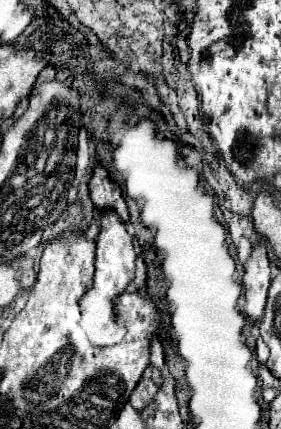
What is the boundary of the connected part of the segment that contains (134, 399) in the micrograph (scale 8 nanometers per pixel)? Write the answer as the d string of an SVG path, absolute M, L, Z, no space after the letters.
M146 373L146 375L140 379L140 383L136 385L136 389L132 391L132 395L130 395L130 405L136 407L138 411L142 411L146 405L150 405L150 403L154 401L158 389L160 389L160 387L154 385L154 381L150 379L150 375Z

